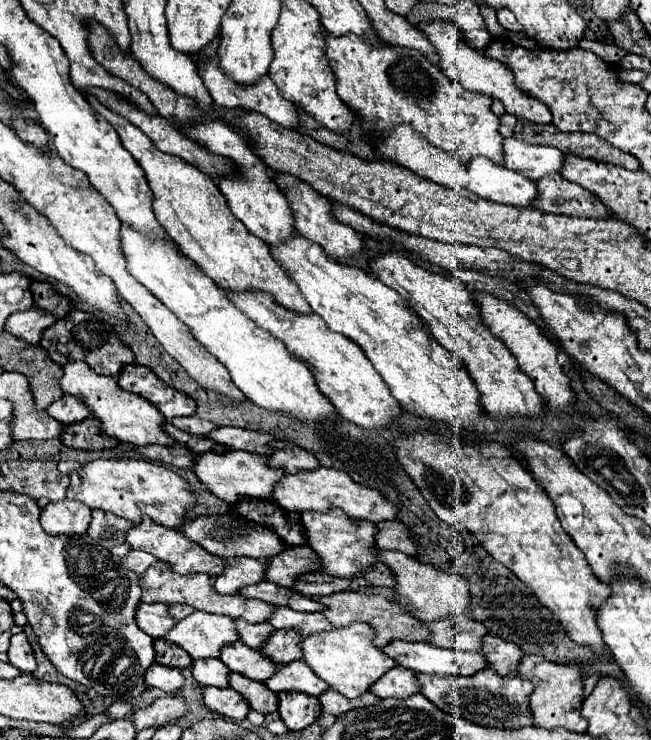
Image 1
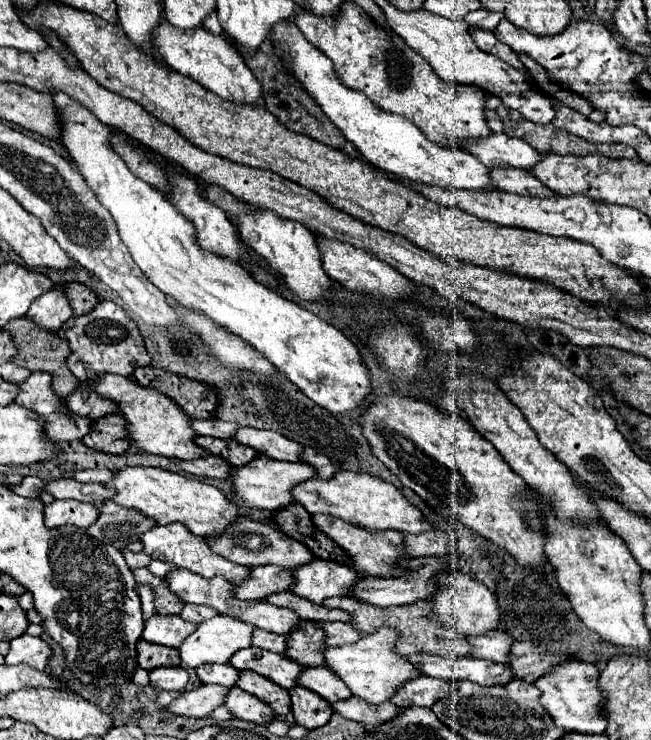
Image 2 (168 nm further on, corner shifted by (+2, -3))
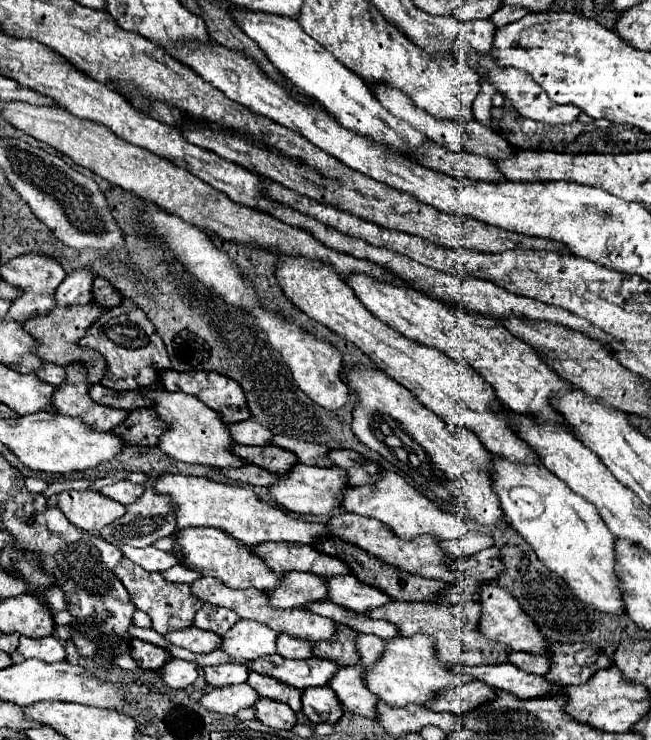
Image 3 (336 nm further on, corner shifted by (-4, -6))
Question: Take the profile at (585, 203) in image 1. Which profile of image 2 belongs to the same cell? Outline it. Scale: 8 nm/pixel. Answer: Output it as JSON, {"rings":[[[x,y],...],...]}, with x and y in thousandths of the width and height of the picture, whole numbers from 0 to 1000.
{"rings":[[[760,227],[757,230],[757,243],[770,249],[770,257],[785,259],[785,262],[800,262],[800,265],[828,265],[828,268],[843,268],[849,265],[849,257],[840,254],[822,235],[800,232],[794,227]]]}

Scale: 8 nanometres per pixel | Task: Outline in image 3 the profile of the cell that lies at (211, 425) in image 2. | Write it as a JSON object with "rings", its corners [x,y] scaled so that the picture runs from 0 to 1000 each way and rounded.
{"rings":[[[392,569],[358,572],[352,582],[370,601],[413,601],[419,596],[419,585]]]}

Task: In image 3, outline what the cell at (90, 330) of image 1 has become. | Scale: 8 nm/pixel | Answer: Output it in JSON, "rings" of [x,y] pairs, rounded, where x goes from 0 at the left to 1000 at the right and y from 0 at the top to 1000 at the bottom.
{"rings":[[[192,404],[183,415],[164,418],[146,439],[140,439],[137,453],[121,461],[121,466],[146,472],[164,485],[164,504],[155,512],[155,520],[177,528],[220,526],[244,515],[250,501],[263,499],[263,485],[257,480],[253,464],[238,447],[235,436],[201,404]]]}

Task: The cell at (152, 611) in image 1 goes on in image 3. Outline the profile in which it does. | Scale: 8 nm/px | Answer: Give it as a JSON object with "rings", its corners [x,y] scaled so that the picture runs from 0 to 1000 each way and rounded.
{"rings":[[[290,847],[281,853],[266,853],[263,858],[253,858],[253,864],[263,872],[290,877],[296,882],[324,882],[330,877],[339,874],[339,861],[324,855],[324,853],[312,853],[306,847]]]}

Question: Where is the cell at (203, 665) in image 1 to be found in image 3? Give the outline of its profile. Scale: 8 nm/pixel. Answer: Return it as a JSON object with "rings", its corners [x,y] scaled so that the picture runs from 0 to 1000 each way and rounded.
{"rings":[[[349,896],[349,899],[330,899],[330,901],[312,901],[315,920],[327,928],[346,928],[361,923],[376,923],[382,915],[382,904],[376,899]]]}

